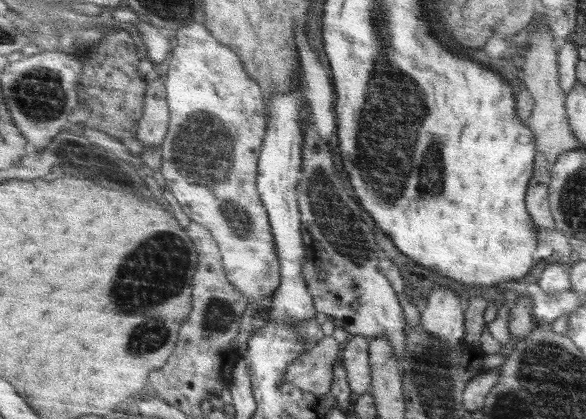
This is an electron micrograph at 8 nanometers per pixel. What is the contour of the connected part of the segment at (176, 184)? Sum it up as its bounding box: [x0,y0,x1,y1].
[159,22,280,301]

